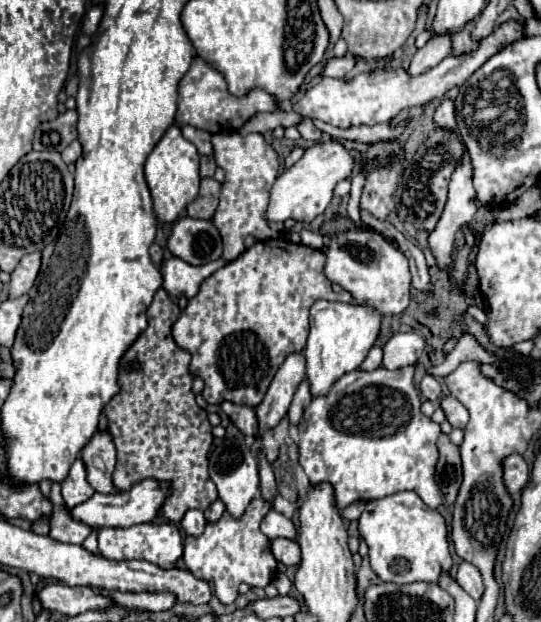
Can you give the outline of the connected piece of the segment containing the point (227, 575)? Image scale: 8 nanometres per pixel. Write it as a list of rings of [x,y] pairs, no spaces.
[[[258,495],[252,499],[246,513],[238,521],[232,519],[230,513],[224,513],[218,523],[214,525],[208,523],[198,539],[186,537],[184,543],[186,567],[194,571],[198,579],[206,579],[214,587],[216,597],[226,605],[234,603],[240,583],[248,583],[250,587],[266,587],[276,573],[278,563],[268,551],[270,539],[266,539],[266,535],[262,535],[260,531],[260,523],[268,511],[270,511],[270,503],[266,503]]]

